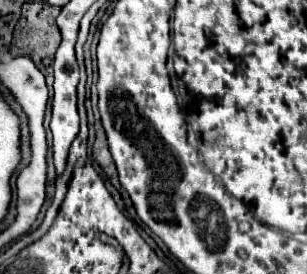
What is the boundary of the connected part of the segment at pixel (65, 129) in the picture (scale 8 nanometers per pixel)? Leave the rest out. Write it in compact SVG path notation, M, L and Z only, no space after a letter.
M54 72L54 98L52 98L52 152L58 176L64 174L70 146L78 136L78 110L76 110L76 84L78 72Z

